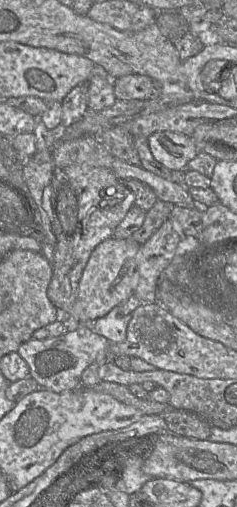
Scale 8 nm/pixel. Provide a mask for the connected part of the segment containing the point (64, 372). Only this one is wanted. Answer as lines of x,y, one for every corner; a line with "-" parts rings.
81,324
75,331
69,331
55,338
36,340
31,338
20,345
17,353
26,361
31,377
40,388
55,393
71,391
81,386
84,370
95,362
108,361
108,348
111,342
94,333
89,324

